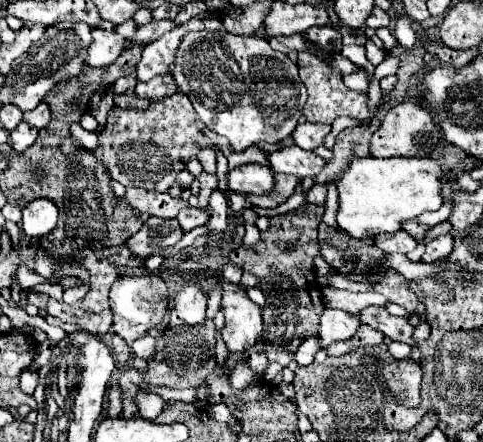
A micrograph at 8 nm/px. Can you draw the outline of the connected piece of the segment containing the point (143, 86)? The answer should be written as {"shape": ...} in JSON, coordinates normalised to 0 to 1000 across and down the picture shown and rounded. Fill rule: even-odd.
{"shape":[[[342,167],[342,172],[321,172],[308,186],[288,186],[284,199],[280,199],[280,208],[284,208],[288,222],[333,226],[333,222],[346,222],[346,217],[371,208],[371,204],[366,204],[362,176],[354,167]]]}

